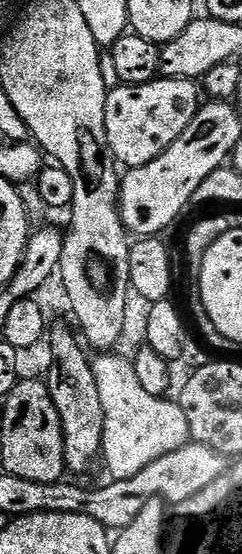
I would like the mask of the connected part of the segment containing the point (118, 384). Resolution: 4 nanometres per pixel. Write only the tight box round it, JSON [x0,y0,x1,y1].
[92,352,190,482]

